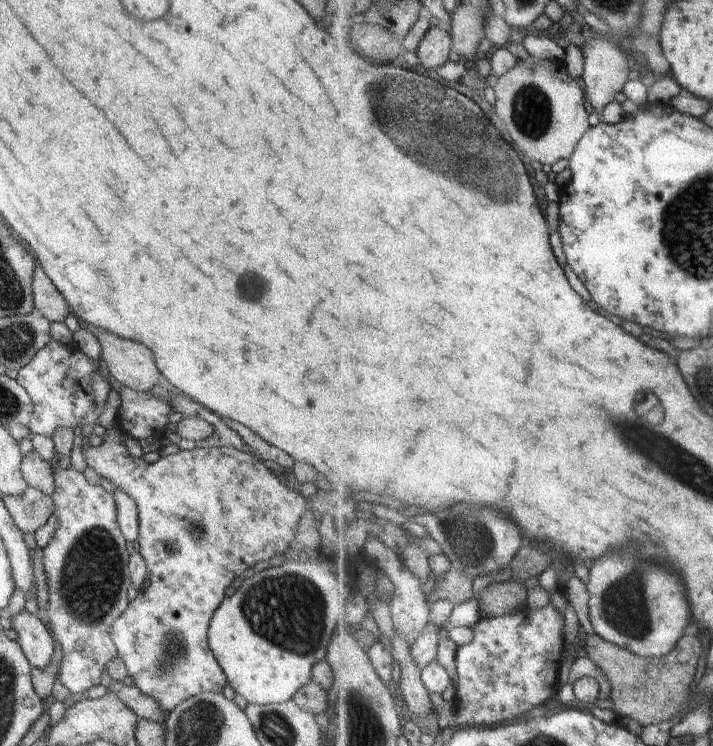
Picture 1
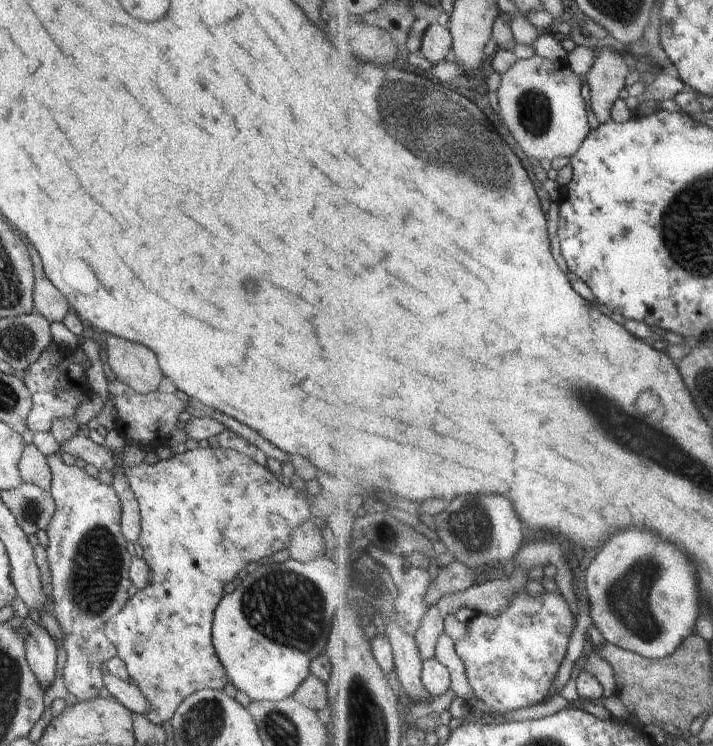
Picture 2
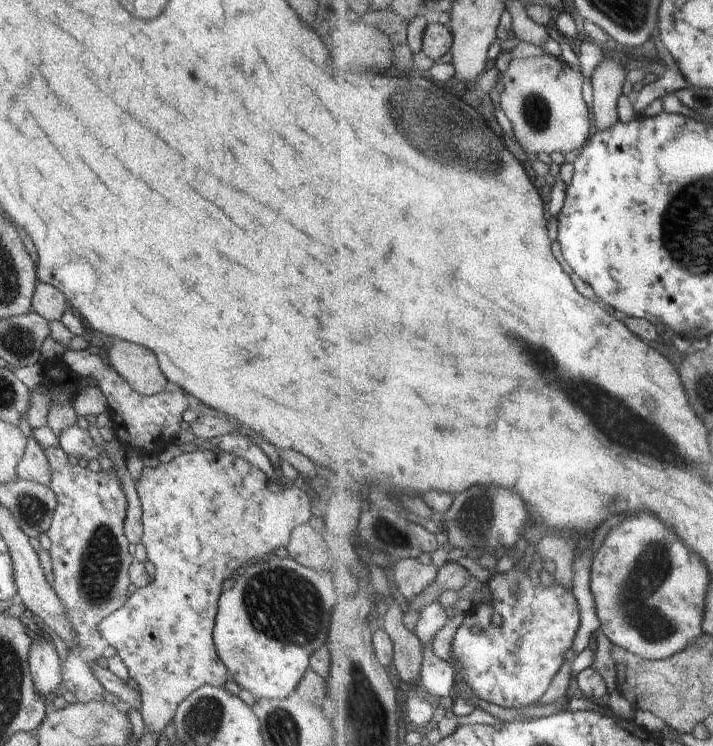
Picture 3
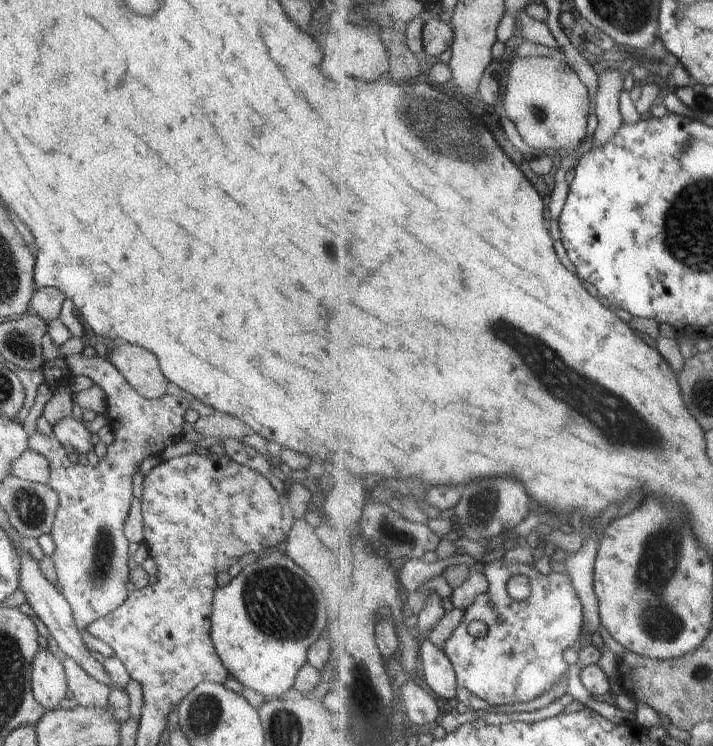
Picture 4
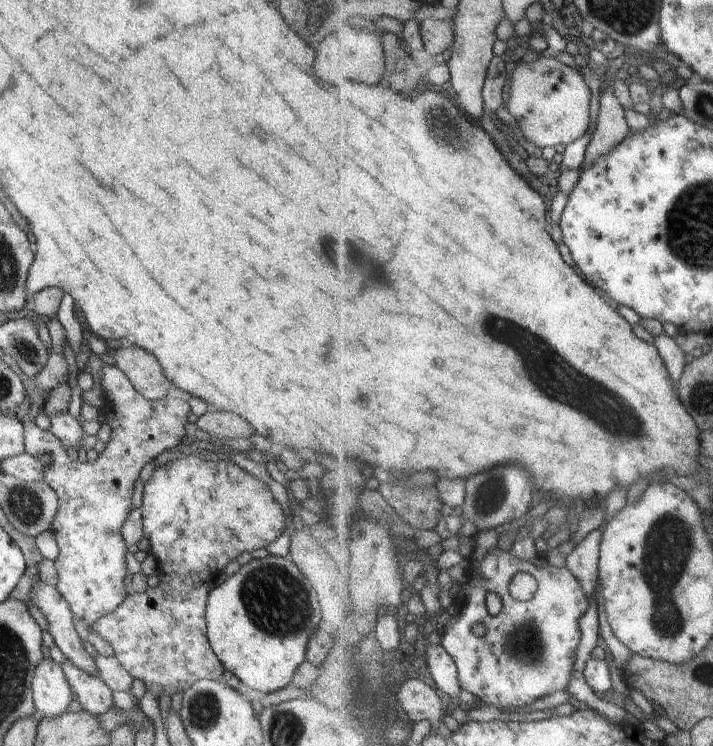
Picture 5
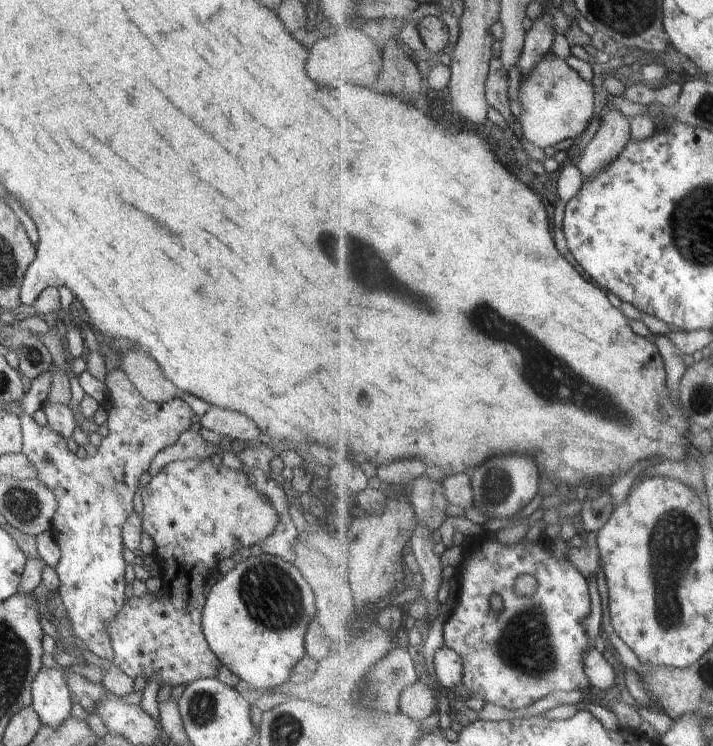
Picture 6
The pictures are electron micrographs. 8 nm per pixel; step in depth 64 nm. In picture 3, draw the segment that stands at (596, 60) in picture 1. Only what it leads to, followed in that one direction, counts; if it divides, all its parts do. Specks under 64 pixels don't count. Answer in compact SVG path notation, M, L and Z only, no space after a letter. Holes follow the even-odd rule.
M607 55L594 72L590 85L594 89L593 112L598 130L608 130L620 120L618 102L620 96L624 94L626 82L628 82L627 69Z

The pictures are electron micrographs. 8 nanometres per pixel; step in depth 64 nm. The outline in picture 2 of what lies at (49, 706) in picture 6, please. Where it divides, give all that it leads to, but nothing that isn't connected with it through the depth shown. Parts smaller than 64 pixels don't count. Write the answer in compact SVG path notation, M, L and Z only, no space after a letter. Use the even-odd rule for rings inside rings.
M30 617L22 620L24 626L25 655L29 667L38 682L48 688L56 672L56 650L53 638L48 631L37 625Z

